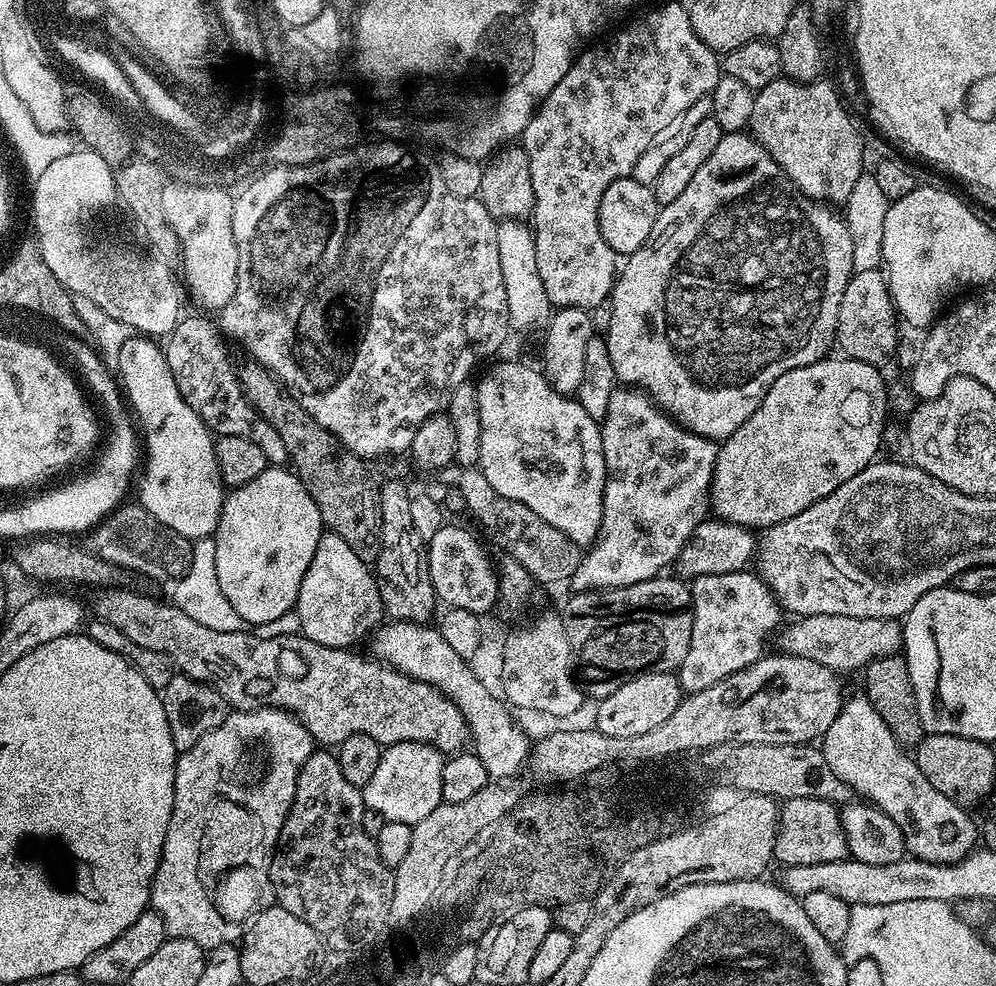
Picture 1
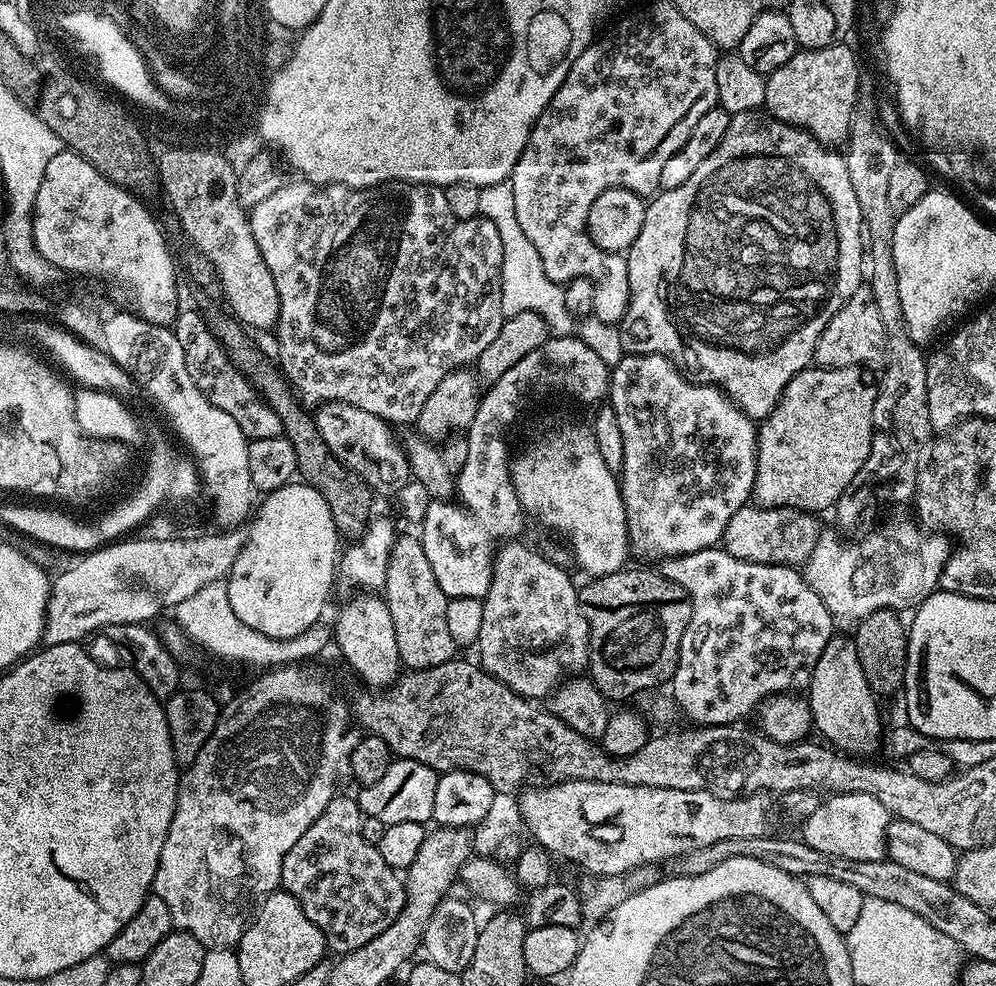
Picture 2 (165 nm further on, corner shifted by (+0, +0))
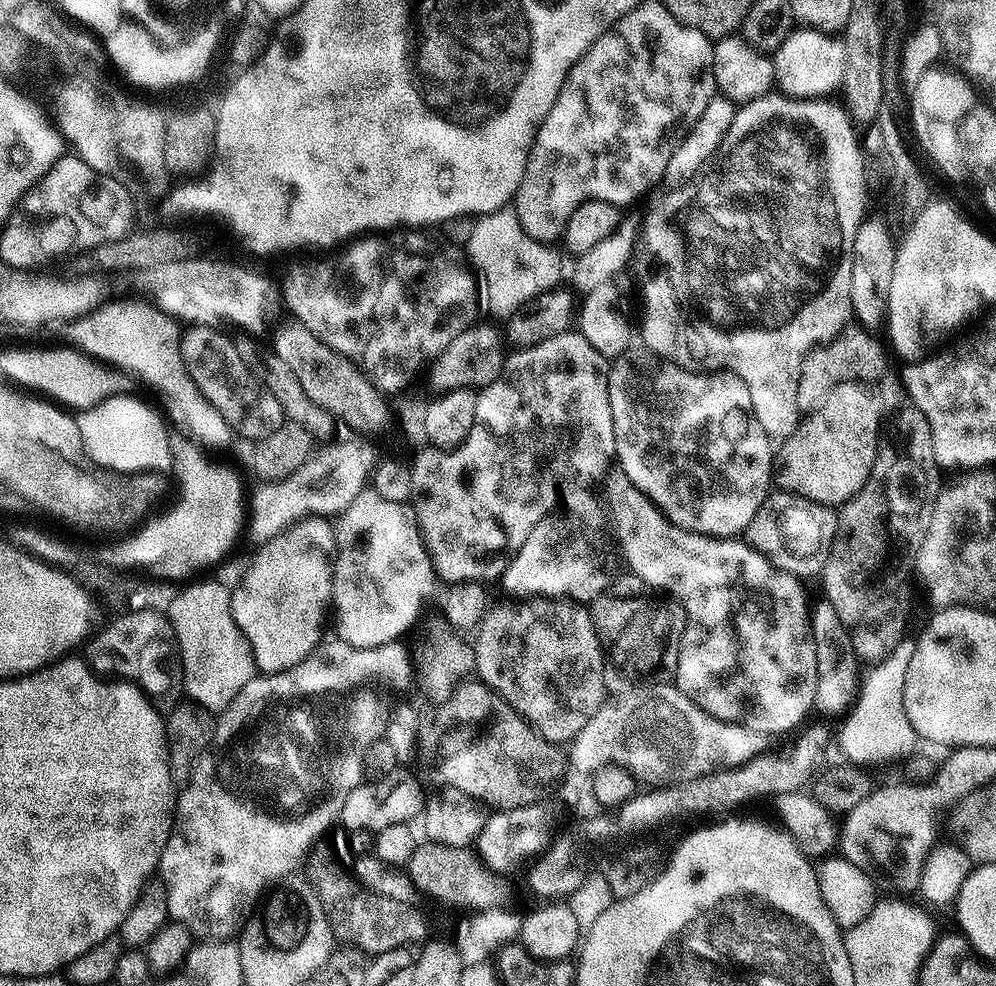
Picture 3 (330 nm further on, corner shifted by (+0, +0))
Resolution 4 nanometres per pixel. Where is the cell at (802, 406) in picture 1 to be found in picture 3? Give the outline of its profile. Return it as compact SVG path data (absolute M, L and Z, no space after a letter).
M860 382L840 384L824 399L819 408L809 411L800 421L800 425L786 438L778 448L778 459L774 464L774 480L783 491L793 492L815 504L839 506L858 490L870 478L870 470L876 461L876 447L880 445L880 429L882 427L882 408L876 405L872 397L871 387Z

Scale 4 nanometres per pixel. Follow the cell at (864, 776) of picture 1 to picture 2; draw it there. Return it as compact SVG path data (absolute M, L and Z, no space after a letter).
M836 634L830 642L826 642L826 650L822 650L822 658L818 658L812 671L812 681L808 683L806 699L812 710L812 723L815 731L820 731L825 736L823 739L833 749L844 754L868 754L864 752L870 751L875 746L876 739L880 736L880 714L876 710L878 700L872 689L868 687L866 674L862 674L856 642L851 635Z

